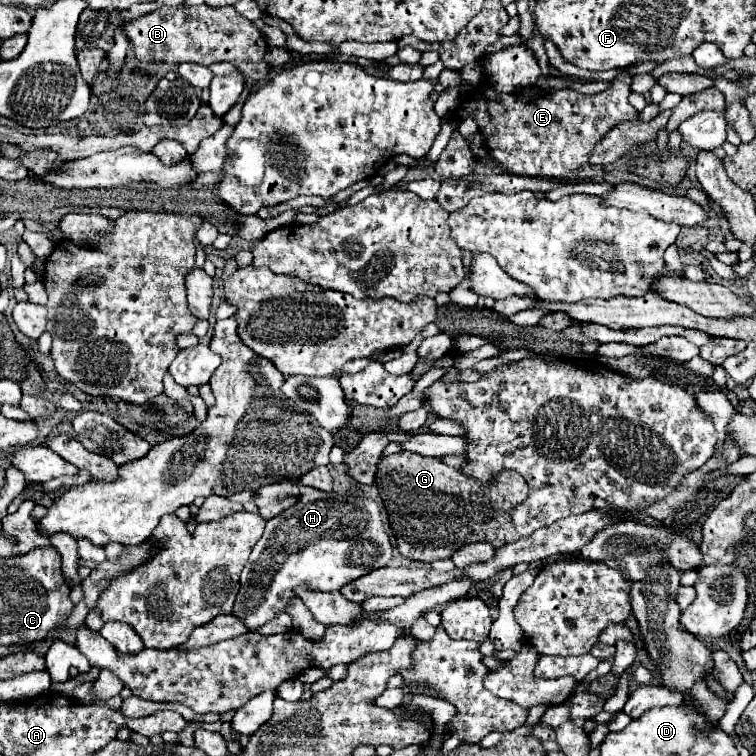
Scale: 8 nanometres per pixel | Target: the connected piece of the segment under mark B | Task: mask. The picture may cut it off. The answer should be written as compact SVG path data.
M206 4L198 6L162 6L150 14L134 20L126 20L122 32L134 46L134 54L140 62L166 62L182 64L194 62L210 66L214 62L232 62L244 72L244 82L252 86L268 76L270 66L264 62L264 52L268 44L254 22L240 16L234 6L210 8Z

